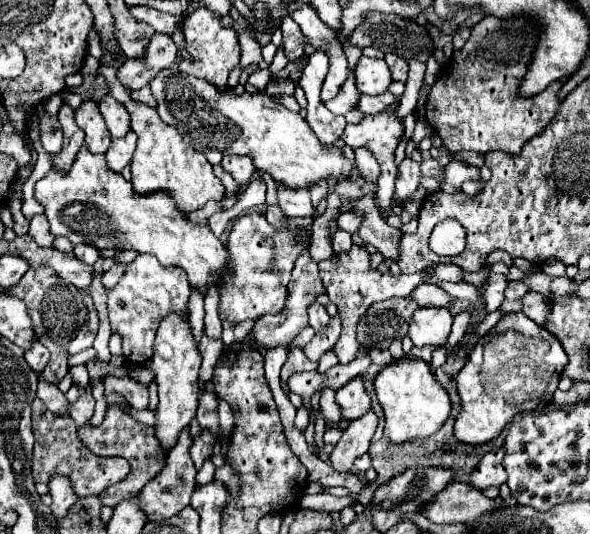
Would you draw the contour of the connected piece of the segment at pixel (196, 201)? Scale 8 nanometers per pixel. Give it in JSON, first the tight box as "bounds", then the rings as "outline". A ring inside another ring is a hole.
{"bounds":[97,64,224,213],"outline":[[[111,64],[99,67],[97,75],[103,75],[107,82],[111,82],[110,95],[126,105],[126,109],[132,117],[132,131],[138,135],[138,145],[136,145],[132,165],[130,165],[132,167],[134,191],[144,195],[144,193],[164,189],[174,199],[178,209],[182,209],[186,213],[204,207],[210,199],[220,201],[224,197],[224,185],[212,173],[212,165],[208,163],[208,159],[202,153],[190,149],[190,145],[186,145],[182,141],[182,137],[178,137],[178,131],[174,127],[166,125],[158,117],[154,107],[132,101],[128,90],[118,81],[116,72],[117,67]]]}

